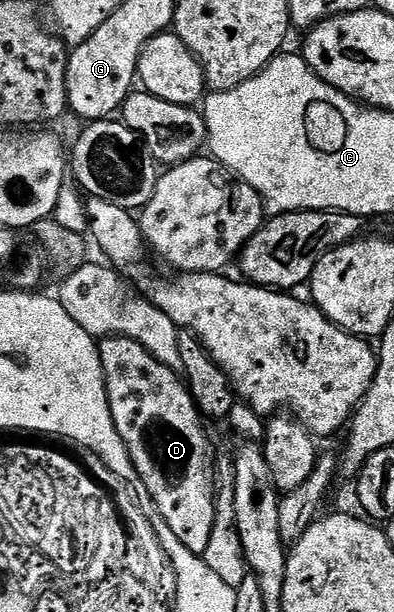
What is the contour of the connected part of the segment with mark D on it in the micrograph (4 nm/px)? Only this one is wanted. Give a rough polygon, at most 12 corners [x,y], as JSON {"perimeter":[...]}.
{"perimeter":[[121,334],[111,416],[171,532],[203,555],[210,431],[185,378]]}

